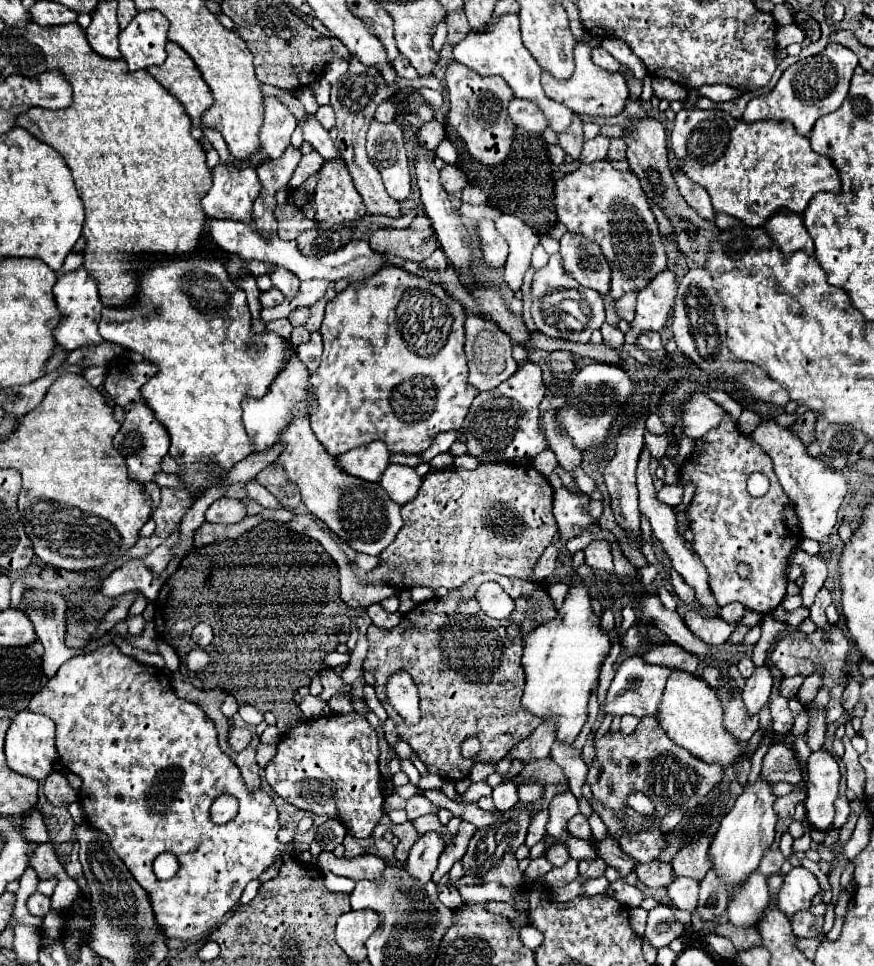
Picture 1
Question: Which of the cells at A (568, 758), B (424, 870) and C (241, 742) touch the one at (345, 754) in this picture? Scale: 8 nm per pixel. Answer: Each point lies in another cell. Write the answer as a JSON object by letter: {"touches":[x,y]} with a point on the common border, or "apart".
{"A":"apart","B":"apart","C":"apart"}

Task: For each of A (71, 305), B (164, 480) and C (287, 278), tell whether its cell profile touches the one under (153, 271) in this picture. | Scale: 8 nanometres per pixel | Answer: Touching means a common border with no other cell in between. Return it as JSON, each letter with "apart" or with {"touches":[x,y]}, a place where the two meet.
{"A":{"touches":[98,325]},"B":{"touches":[182,480]},"C":"apart"}

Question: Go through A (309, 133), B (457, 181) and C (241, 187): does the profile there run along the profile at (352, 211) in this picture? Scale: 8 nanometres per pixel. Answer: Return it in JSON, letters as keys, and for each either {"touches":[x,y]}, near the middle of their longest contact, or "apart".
{"A":{"touches":[332,160]},"B":"apart","C":"apart"}

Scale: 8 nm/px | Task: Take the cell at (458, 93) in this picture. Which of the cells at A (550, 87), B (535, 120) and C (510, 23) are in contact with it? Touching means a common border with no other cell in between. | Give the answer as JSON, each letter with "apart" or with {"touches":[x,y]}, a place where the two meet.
{"A":"apart","B":{"touches":[508,114]},"C":{"touches":[506,82]}}

